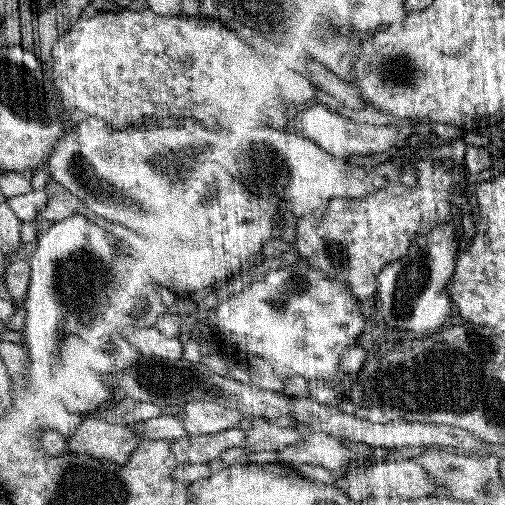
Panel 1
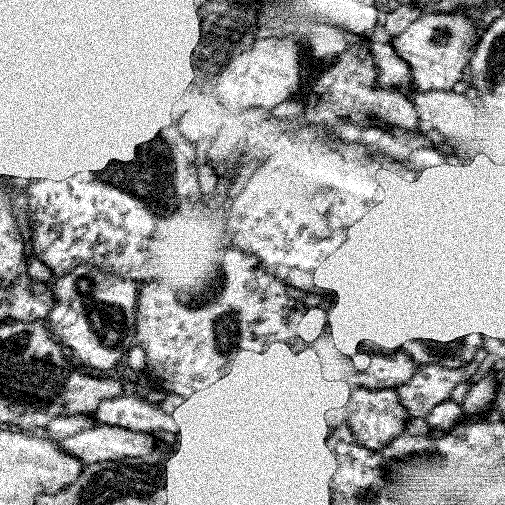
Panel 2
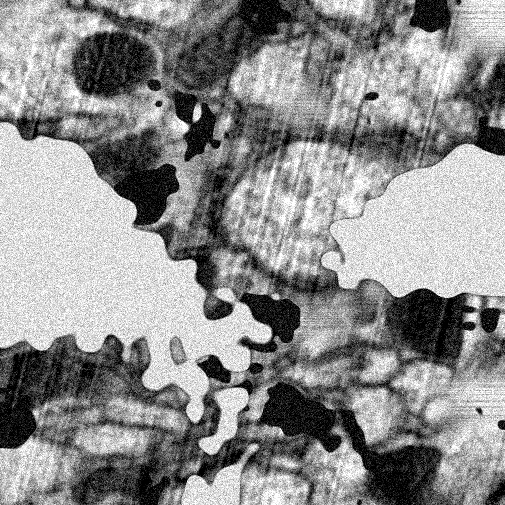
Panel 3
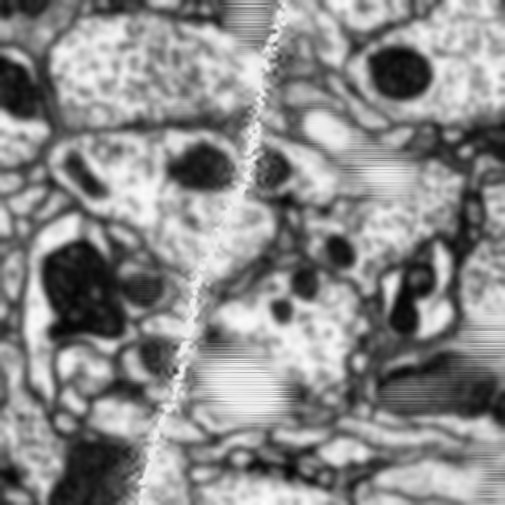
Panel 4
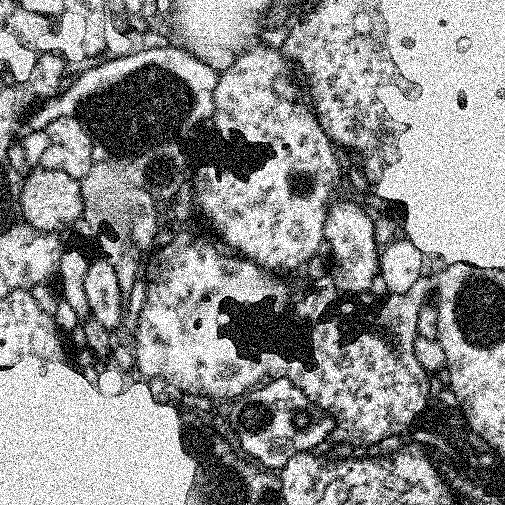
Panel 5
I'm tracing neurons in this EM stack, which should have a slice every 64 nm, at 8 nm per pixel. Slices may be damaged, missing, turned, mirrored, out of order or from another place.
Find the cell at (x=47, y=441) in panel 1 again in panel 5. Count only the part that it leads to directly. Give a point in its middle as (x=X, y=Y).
(x=15, y=152)

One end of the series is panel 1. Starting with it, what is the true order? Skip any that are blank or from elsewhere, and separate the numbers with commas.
1, 4, 5, 3, 2

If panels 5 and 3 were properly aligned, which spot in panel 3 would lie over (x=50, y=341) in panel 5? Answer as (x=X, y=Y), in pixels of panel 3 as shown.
(x=250, y=472)

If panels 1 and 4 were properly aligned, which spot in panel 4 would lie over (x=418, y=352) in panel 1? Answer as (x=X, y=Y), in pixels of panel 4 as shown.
(x=423, y=354)

